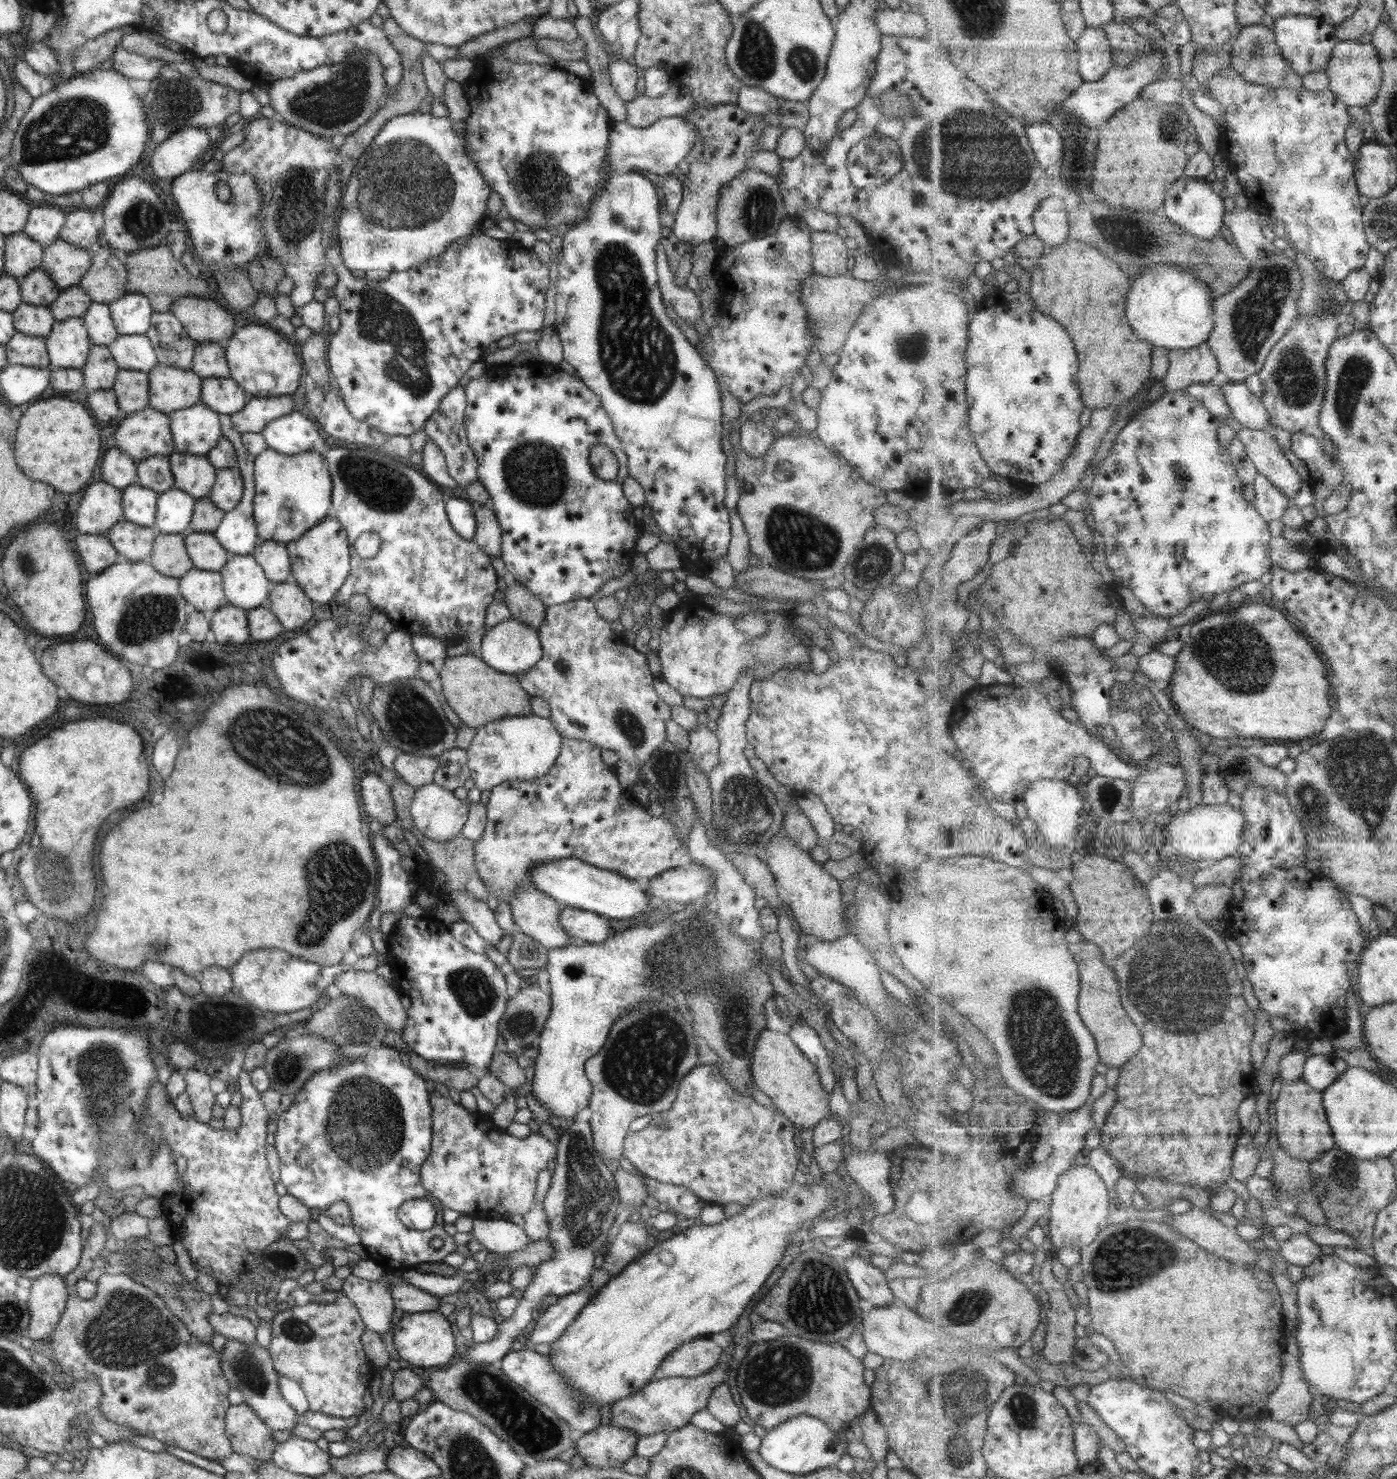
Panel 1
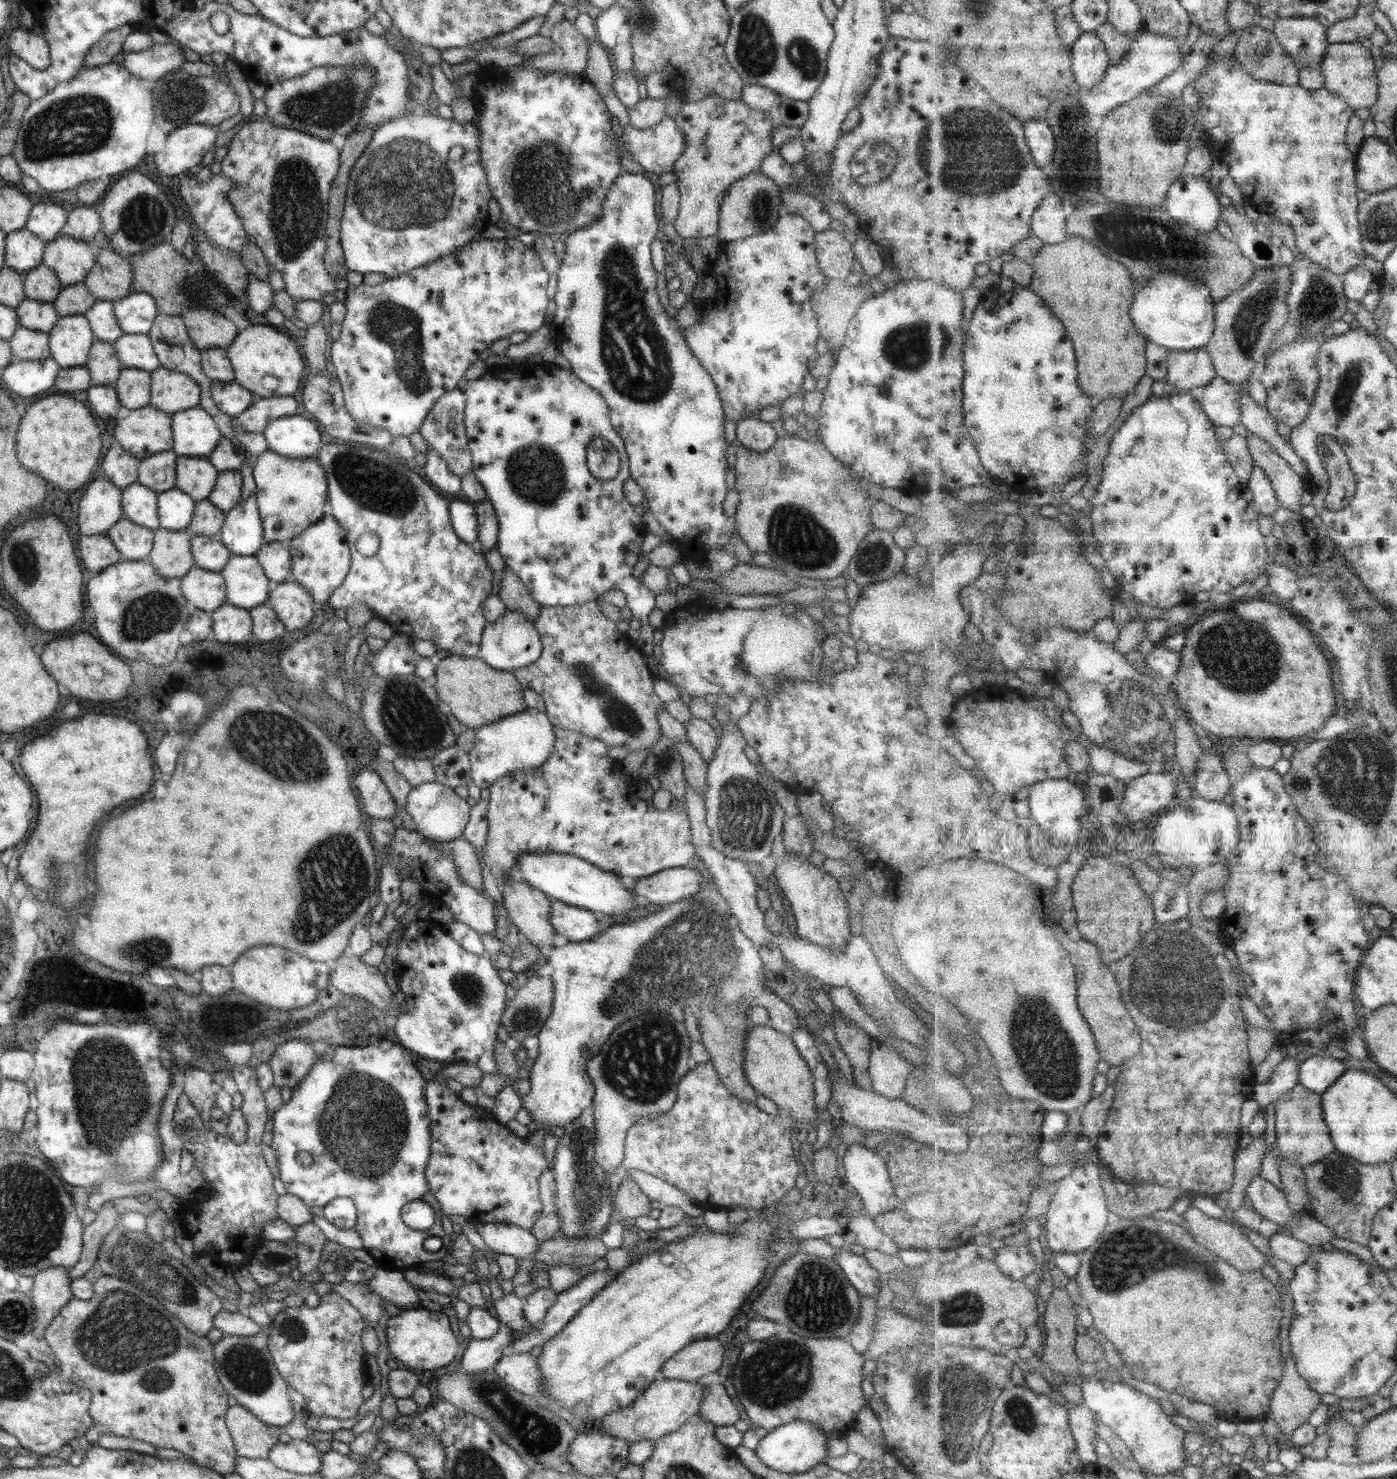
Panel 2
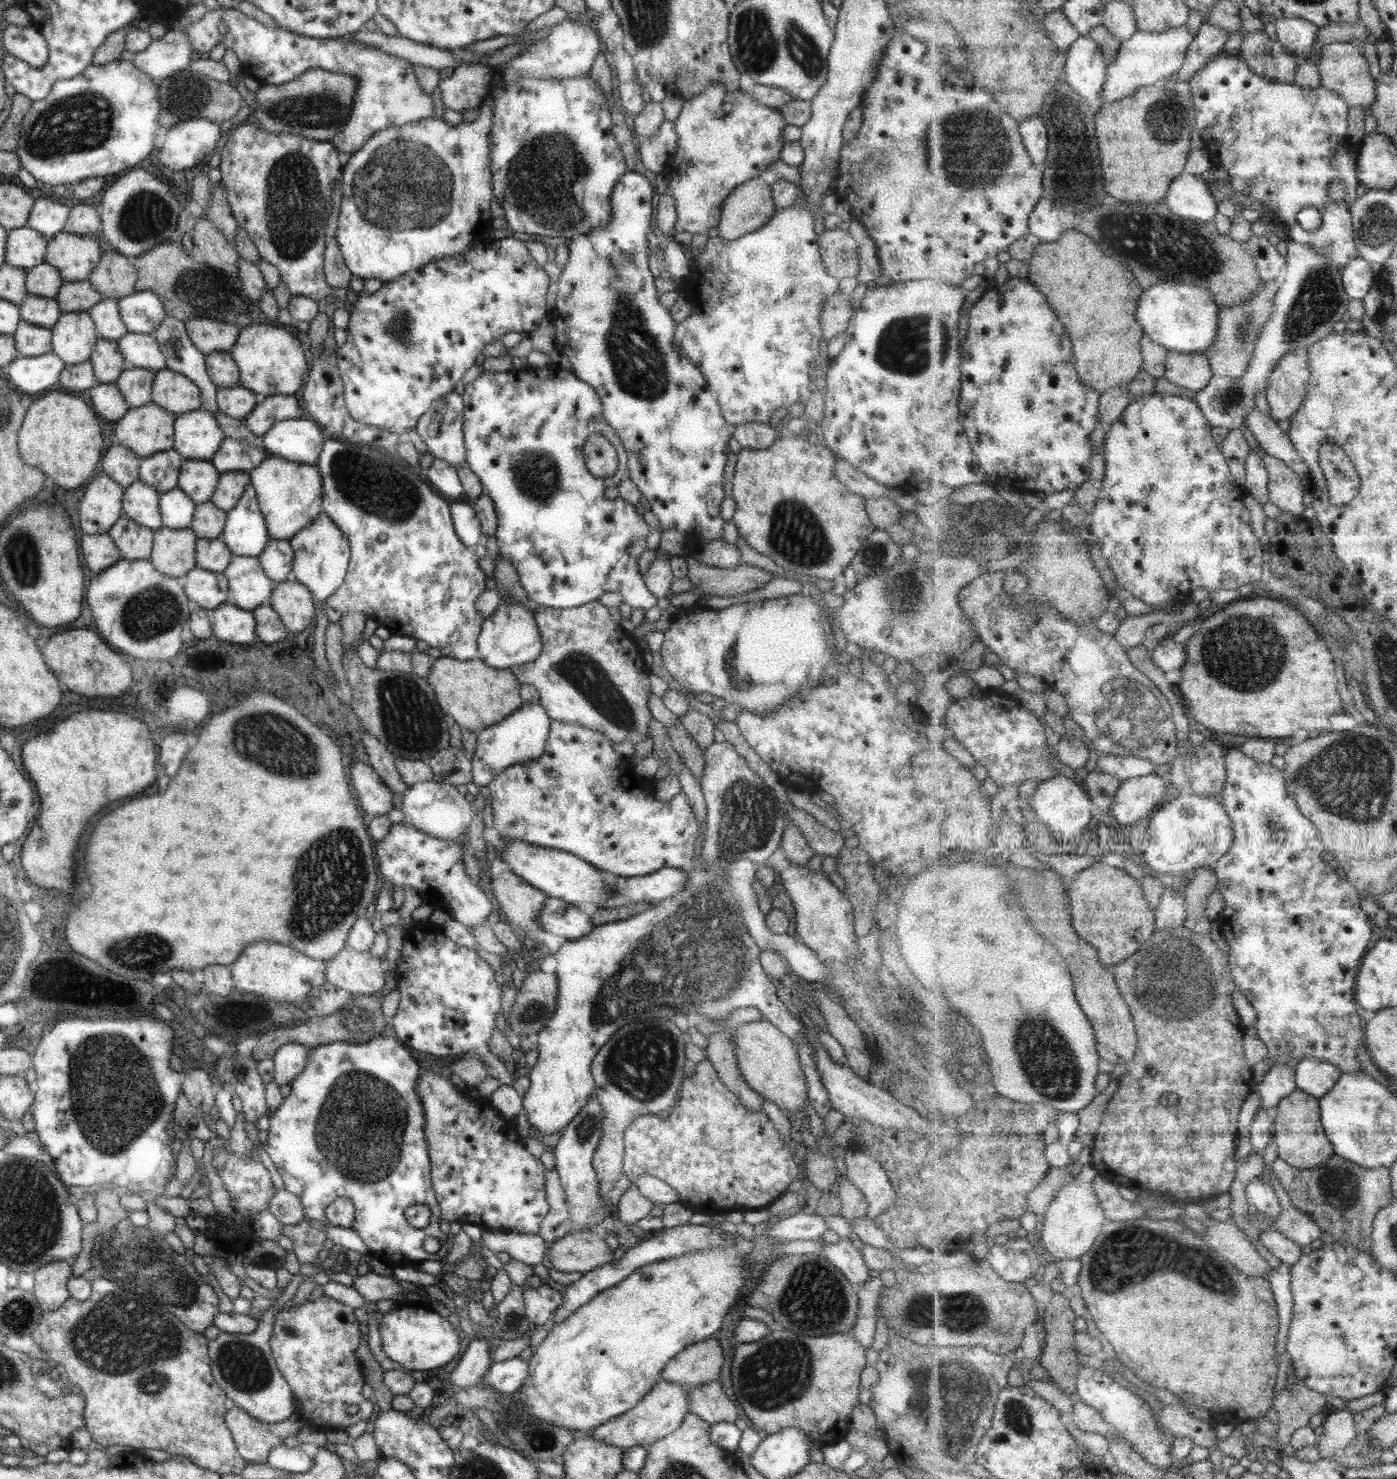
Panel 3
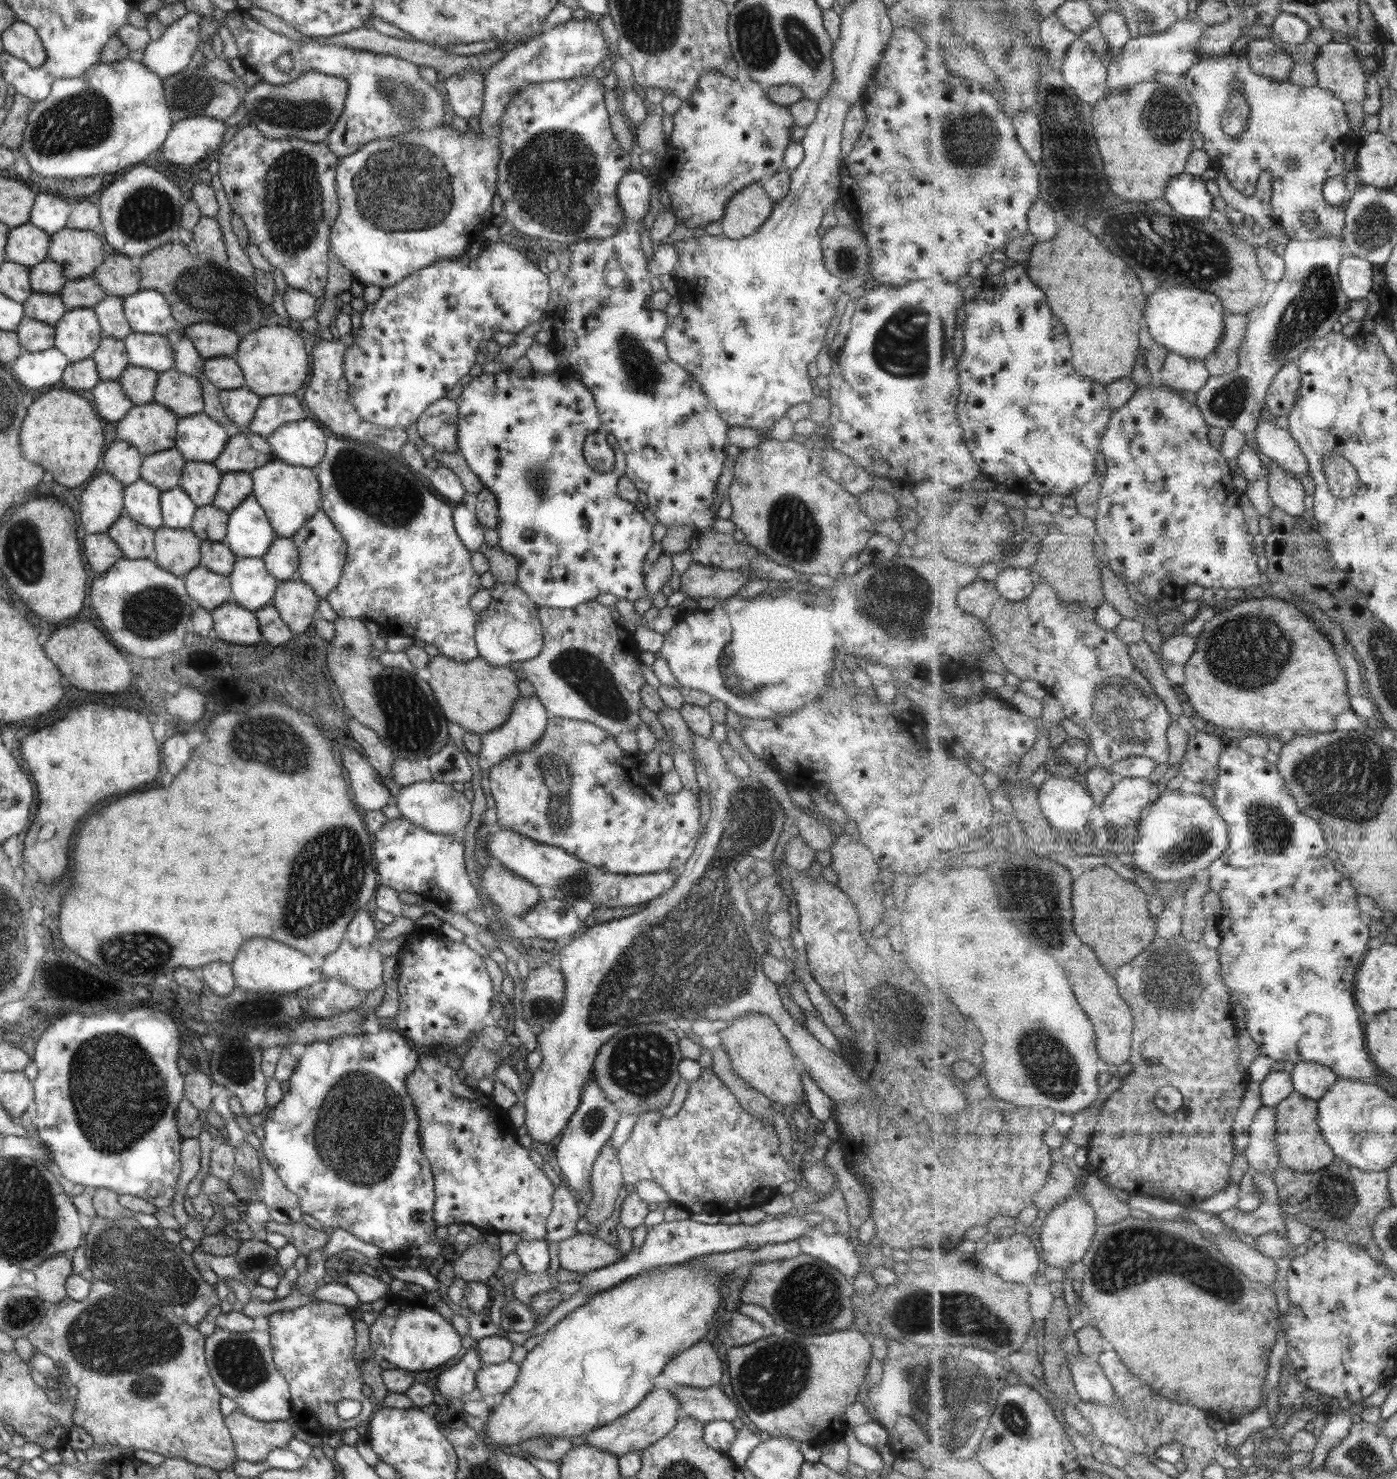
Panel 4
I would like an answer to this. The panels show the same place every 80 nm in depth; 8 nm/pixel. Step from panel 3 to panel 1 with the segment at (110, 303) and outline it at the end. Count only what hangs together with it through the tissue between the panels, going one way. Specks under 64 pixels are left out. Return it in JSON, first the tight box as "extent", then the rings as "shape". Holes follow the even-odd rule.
{"extent":[81,303,117,347],"shape":[[[91,303],[81,316],[91,344],[106,347],[117,338],[109,307],[103,303]]]}

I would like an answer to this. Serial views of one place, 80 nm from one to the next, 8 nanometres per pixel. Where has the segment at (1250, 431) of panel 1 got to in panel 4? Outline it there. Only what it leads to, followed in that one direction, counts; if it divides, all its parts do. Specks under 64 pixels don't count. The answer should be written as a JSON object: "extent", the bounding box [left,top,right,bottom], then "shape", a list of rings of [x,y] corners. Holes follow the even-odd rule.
{"extent":[1269,462,1305,516],"shape":[[[1276,462],[1269,465],[1269,494],[1277,507],[1293,516],[1301,516],[1305,512],[1305,488],[1299,477],[1290,474]]]}

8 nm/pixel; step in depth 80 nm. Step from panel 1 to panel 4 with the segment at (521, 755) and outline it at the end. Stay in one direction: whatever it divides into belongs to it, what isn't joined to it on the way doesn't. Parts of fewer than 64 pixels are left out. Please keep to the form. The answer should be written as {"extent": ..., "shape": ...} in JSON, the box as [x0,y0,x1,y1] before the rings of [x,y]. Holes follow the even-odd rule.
{"extent":[478,696,547,778],"shape":[[[534,696],[531,698],[517,698],[512,702],[508,719],[495,730],[480,735],[482,740],[481,750],[478,756],[478,765],[482,772],[482,778],[487,778],[488,768],[515,751],[527,750],[541,734],[547,722],[545,707]]]}

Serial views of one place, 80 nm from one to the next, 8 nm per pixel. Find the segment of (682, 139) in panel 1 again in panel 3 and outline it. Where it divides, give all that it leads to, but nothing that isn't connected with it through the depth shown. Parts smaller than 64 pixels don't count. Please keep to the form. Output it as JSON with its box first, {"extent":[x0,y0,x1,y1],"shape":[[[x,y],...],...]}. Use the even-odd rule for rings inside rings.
{"extent":[637,120,676,174],"shape":[[[664,120],[657,128],[655,135],[649,139],[643,139],[643,137],[637,137],[637,139],[643,166],[655,174],[661,172],[664,164],[672,157],[676,147],[673,123]]]}

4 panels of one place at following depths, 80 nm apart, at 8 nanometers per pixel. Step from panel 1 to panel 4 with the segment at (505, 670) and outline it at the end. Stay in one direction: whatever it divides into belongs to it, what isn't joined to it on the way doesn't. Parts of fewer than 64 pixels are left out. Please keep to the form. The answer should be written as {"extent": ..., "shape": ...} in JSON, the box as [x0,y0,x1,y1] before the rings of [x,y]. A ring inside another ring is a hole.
{"extent":[474,582,543,666],"shape":[[[496,582],[490,588],[491,602],[476,614],[477,620],[474,624],[474,643],[479,656],[491,666],[509,666],[512,662],[529,660],[541,650],[543,642],[543,629],[539,618],[537,618],[537,606],[533,604],[525,593],[517,586],[509,583]]]}

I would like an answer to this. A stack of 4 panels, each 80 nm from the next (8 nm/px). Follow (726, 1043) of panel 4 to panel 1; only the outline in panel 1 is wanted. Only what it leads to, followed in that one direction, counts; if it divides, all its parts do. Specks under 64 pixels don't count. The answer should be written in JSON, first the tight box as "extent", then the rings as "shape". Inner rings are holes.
{"extent":[749,1025,833,1129],"shape":[[[774,1025],[761,1030],[757,1034],[757,1042],[755,1042],[753,1054],[751,1054],[749,1072],[751,1079],[753,1079],[753,1085],[757,1087],[757,1090],[767,1095],[771,1099],[773,1108],[783,1114],[783,1116],[786,1116],[788,1121],[794,1124],[797,1129],[801,1127],[812,1129],[822,1118],[833,1117],[829,1111],[829,1095],[821,1089],[819,1074],[816,1073],[815,1066],[805,1059],[805,1056],[801,1054],[788,1038],[788,1035],[779,1032]]]}

